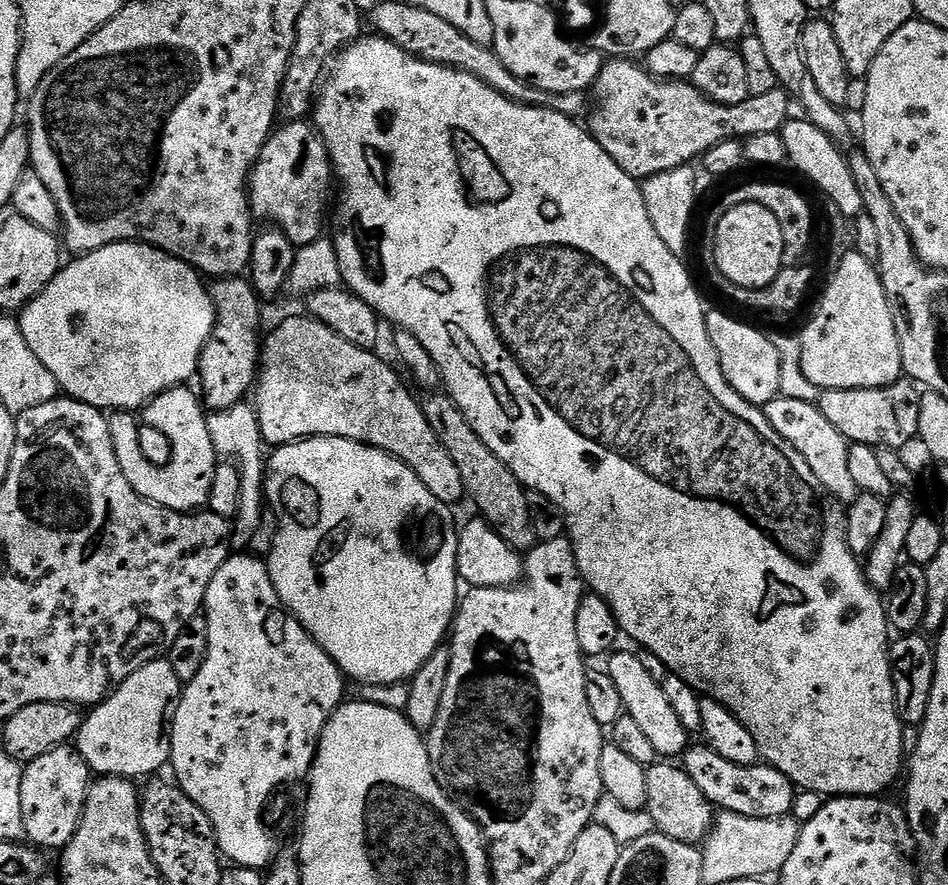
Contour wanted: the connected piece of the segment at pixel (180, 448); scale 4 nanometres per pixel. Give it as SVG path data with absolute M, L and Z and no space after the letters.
M191 387L171 388L155 396L142 409L143 423L152 428L162 430L166 438L170 438L172 461L166 466L154 466L142 454L139 445L140 422L133 413L120 410L108 416L110 438L117 455L118 466L122 466L122 474L126 474L126 482L134 486L134 490L144 500L169 508L175 512L195 512L203 509L210 498L210 486L214 486L214 474L218 457L214 450L214 442L210 442L208 416L201 397L191 392Z

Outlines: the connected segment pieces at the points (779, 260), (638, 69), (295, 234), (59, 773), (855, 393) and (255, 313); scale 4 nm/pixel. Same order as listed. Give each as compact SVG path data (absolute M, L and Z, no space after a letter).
M743 204L734 206L724 213L722 222L714 230L716 241L712 244L712 252L716 255L716 272L730 278L743 288L765 288L784 267L784 243L782 242L782 226L778 226L778 218L766 210L766 206Z
M632 58L609 59L598 74L594 85L595 92L595 107L587 117L587 120L589 119L586 120L587 127L598 142L598 146L602 146L602 150L606 150L606 154L610 154L610 158L614 158L614 162L618 162L618 166L622 166L622 170L626 170L626 174L630 174L630 178L638 182L649 180L654 174L683 168L699 161L714 146L718 146L718 142L727 140L743 142L750 136L779 132L790 118L788 112L790 96L780 86L770 90L770 94L749 96L746 102L738 102L738 106L726 106L716 104L703 96L688 80L661 82Z
M293 120L291 122L285 123L280 128L277 127L273 131L272 135L268 137L268 141L264 143L264 149L260 152L260 157L256 160L256 164L252 168L252 175L248 182L248 201L252 203L252 215L257 221L266 221L269 225L275 226L284 232L286 238L289 239L290 243L295 245L296 248L305 248L310 242L321 239L325 235L324 232L324 215L328 212L328 195L333 195L334 192L334 173L332 171L332 159L330 154L326 150L324 145L324 140L320 137L319 132L316 131L315 127L311 123L301 120Z
M65 746L55 748L42 758L34 758L29 764L24 765L22 774L22 826L24 835L35 847L41 850L56 848L62 850L74 838L84 816L84 804L88 801L88 787L90 785L90 769L88 764L80 757L75 747Z
M901 378L884 388L829 388L821 391L818 406L822 414L826 414L830 426L846 437L849 445L904 450L911 440L915 441L920 435L918 410L921 395L921 389L915 383Z
M220 278L211 285L216 325L200 355L198 381L204 387L202 400L212 412L221 412L241 403L253 391L262 363L260 305L262 300L244 278Z

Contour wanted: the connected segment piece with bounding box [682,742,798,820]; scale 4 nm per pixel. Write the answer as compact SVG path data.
M703 742L693 743L684 751L682 767L696 785L713 809L720 812L742 814L746 818L766 818L780 820L792 815L794 798L798 791L795 784L782 770L771 768L763 762L750 766L738 766L738 762L729 762L722 758L714 749Z

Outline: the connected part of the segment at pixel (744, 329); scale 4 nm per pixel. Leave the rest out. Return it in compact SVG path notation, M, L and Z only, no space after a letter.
M724 312L707 313L710 342L718 354L722 374L732 389L746 402L763 406L780 395L778 382L778 350L774 350L771 339L756 328L727 316Z

